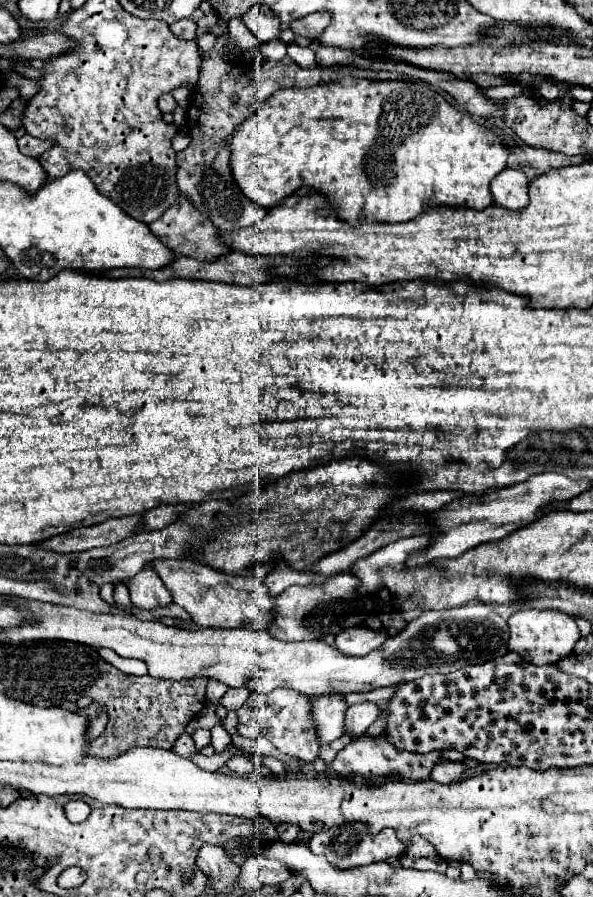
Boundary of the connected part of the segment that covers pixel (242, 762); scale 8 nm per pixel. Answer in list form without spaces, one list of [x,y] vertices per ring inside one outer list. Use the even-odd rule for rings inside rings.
[[[237,755],[233,757],[231,761],[227,761],[227,767],[239,775],[251,775],[253,773],[253,761],[243,757],[243,755]]]

